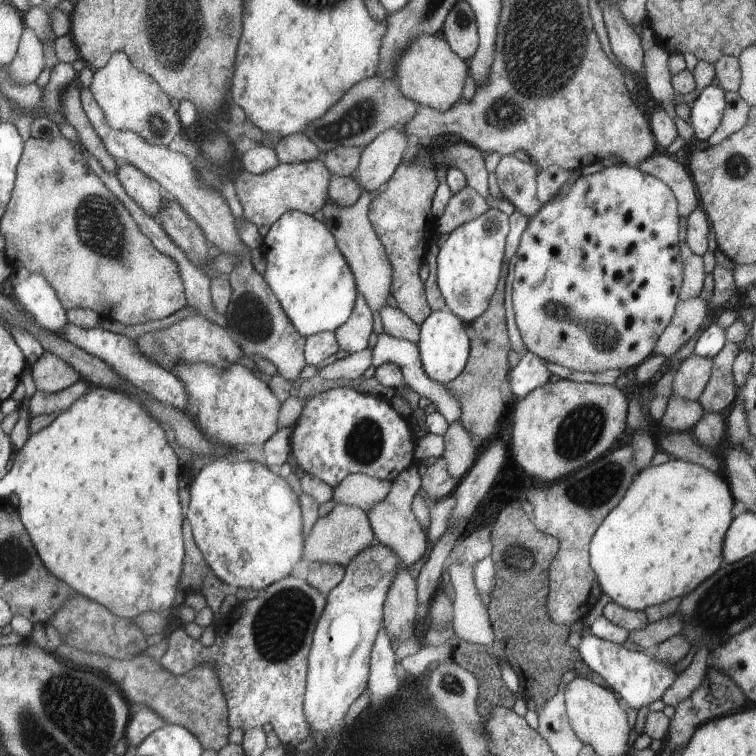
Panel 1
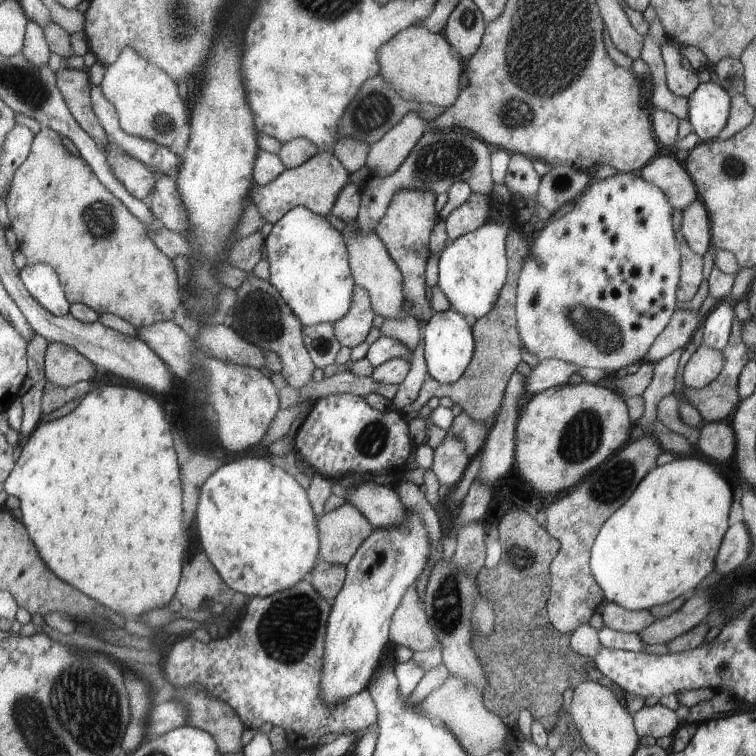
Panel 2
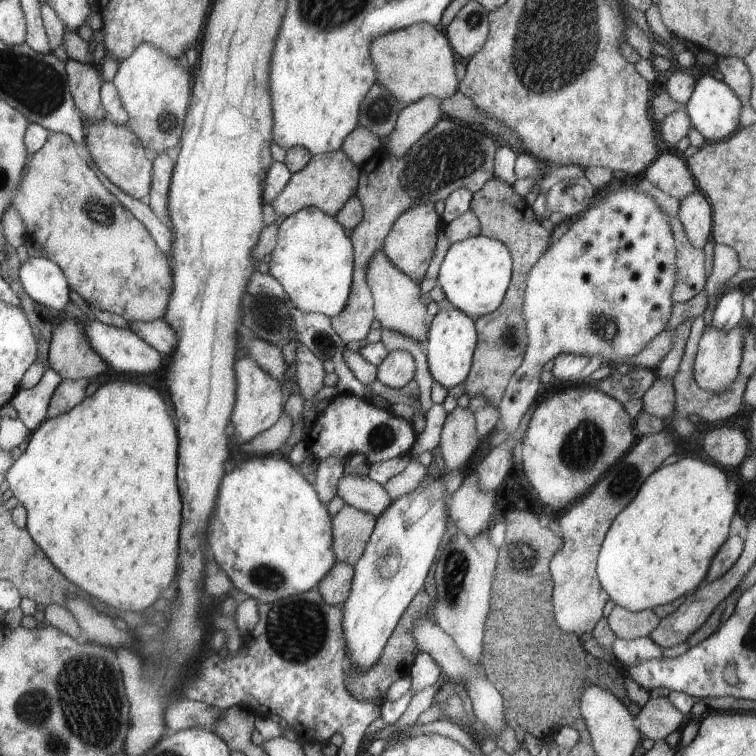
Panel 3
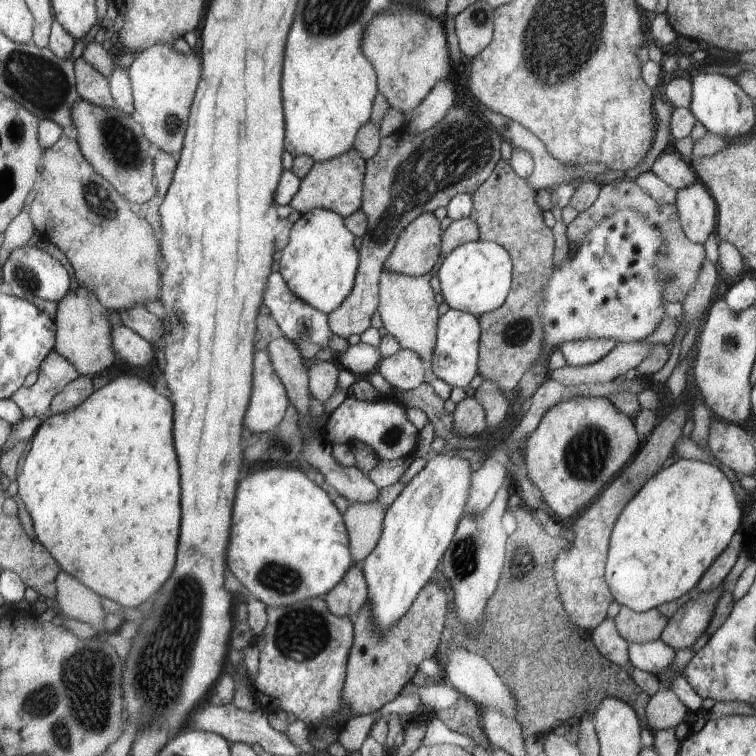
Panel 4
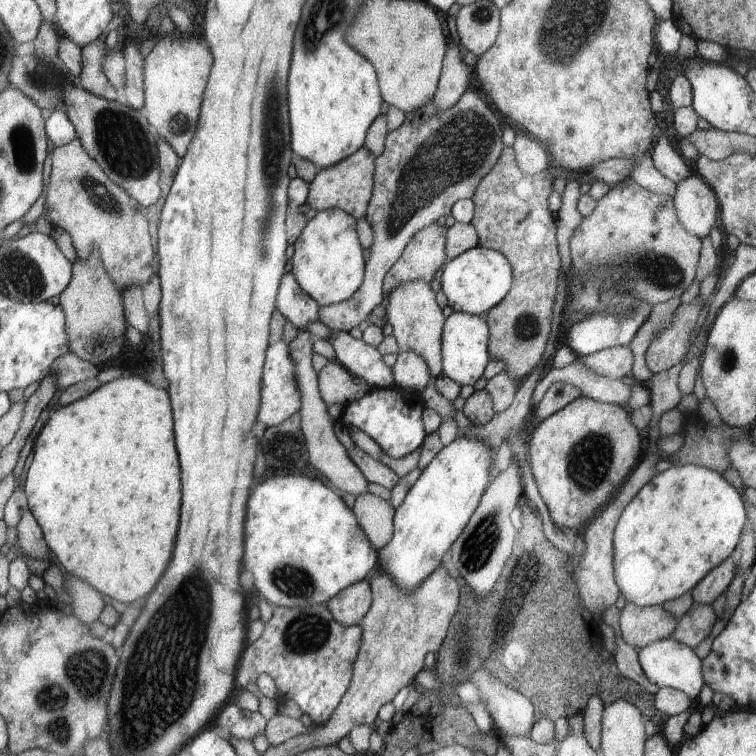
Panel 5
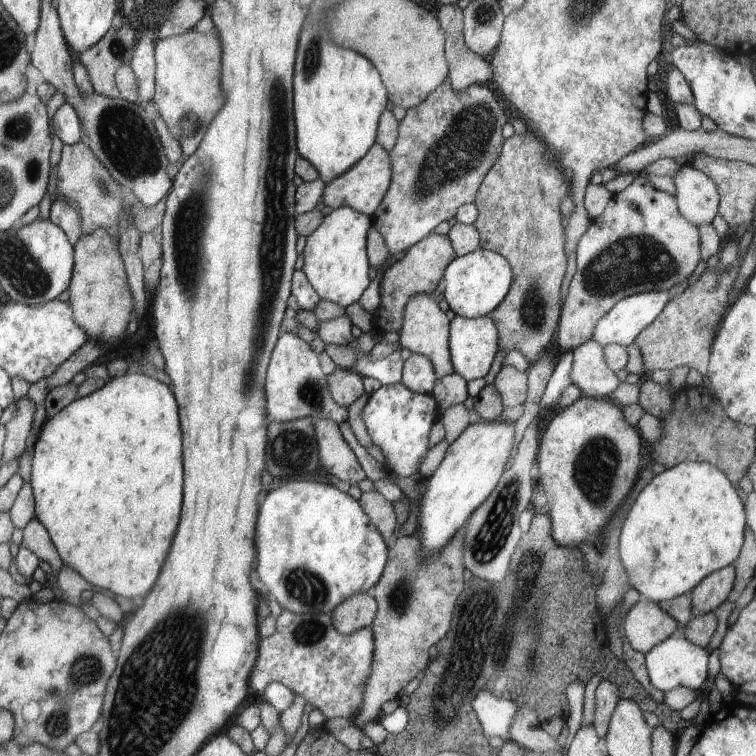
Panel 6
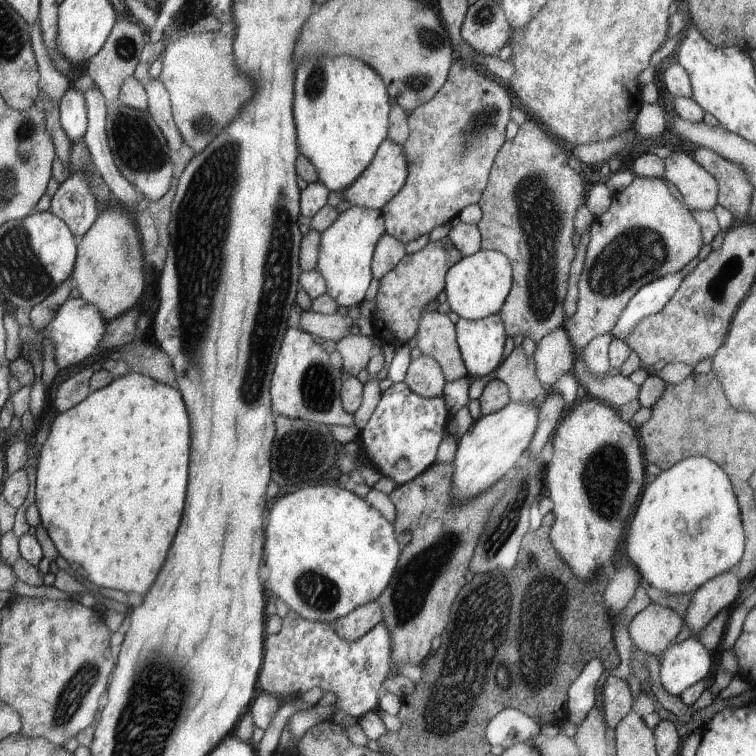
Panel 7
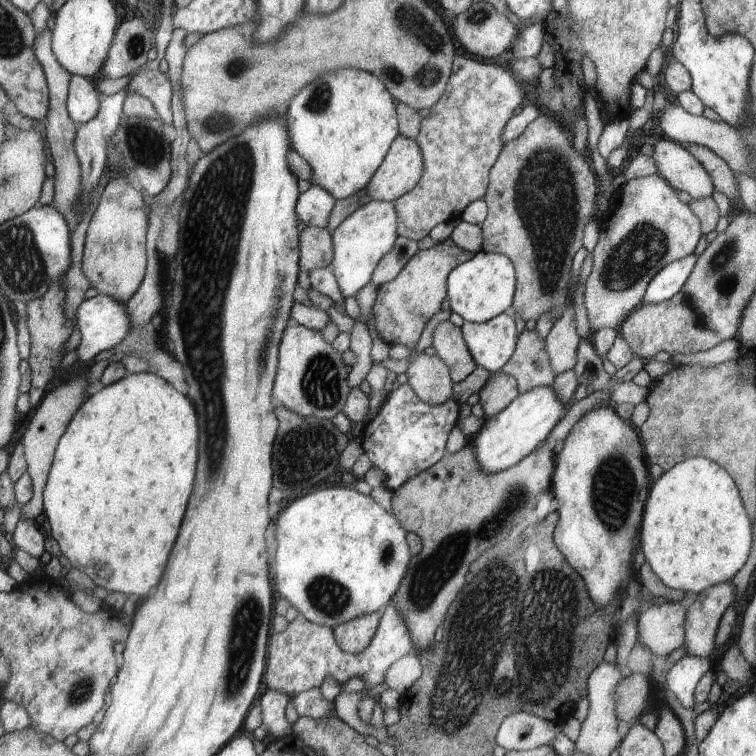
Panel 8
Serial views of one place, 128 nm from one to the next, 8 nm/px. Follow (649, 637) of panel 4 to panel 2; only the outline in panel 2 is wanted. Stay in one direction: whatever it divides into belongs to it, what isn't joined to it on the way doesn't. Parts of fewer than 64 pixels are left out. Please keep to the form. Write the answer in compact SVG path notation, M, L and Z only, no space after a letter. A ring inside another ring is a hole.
M607 603L602 612L603 625L623 634L639 634L643 628L649 627L654 619L649 609L630 611L615 603Z

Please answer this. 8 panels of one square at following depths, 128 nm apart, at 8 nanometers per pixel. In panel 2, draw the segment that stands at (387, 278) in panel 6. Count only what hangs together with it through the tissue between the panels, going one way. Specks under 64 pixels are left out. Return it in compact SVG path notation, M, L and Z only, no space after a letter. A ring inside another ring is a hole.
M401 188L399 192L395 192L390 206L387 207L386 215L382 216L374 230L379 240L386 245L386 251L391 260L398 265L399 272L402 274L403 300L407 300L411 304L409 316L415 316L415 319L419 318L423 322L426 322L433 313L430 302L427 302L427 298L425 298L423 268L425 268L425 260L427 260L427 236L437 222L437 214L433 208L435 197L434 192L421 188L417 190Z

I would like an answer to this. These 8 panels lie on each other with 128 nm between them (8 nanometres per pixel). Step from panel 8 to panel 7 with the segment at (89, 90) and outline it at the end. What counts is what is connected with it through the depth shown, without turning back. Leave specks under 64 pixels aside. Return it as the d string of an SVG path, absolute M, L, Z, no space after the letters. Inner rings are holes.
M68 84L59 100L59 124L65 130L65 136L74 142L81 139L86 131L87 108L83 93L75 91L71 85Z

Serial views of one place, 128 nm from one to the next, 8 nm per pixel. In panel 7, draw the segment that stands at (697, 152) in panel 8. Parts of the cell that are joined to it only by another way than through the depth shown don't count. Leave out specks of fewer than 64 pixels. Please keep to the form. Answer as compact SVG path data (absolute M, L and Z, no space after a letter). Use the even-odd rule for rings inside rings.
M698 147L692 157L701 168L707 170L719 183L719 206L729 210L734 220L747 219L753 187L747 173L738 164L724 159L713 150Z

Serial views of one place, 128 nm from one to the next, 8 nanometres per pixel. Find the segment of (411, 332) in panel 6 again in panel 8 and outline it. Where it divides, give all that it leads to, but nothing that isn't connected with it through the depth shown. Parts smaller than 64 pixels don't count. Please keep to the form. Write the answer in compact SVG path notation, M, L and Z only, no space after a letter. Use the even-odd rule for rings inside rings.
M449 319L439 322L431 334L431 348L450 370L450 379L459 382L466 378L474 369L474 358L463 340L461 328L457 328Z

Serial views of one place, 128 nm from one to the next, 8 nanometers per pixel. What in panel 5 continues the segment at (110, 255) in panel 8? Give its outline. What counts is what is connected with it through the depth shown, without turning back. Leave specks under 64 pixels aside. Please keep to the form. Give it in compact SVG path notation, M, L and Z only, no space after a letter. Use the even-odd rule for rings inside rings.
M93 250L85 260L72 258L73 261L73 278L70 279L69 286L66 290L60 292L59 305L66 318L67 348L69 353L73 353L81 360L89 361L96 367L101 367L103 362L111 360L121 348L123 348L123 312L121 312L121 296L119 288L115 282L107 276L106 269L103 268L99 260L99 252Z

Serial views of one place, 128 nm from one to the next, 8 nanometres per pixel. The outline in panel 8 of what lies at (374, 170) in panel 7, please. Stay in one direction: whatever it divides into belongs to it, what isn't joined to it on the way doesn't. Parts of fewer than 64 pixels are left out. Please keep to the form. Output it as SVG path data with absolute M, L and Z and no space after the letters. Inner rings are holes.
M397 135L383 162L366 184L367 196L373 201L397 200L415 184L423 174L423 154L413 138Z

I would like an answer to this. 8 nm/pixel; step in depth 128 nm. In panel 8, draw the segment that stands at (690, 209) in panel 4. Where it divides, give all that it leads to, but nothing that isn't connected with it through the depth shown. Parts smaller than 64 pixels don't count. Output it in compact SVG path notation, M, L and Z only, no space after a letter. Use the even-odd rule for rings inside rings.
M660 138L653 144L651 158L655 161L657 173L667 181L667 184L675 188L675 190L684 190L692 199L711 196L714 188L709 174L693 158L693 155L679 143L671 139L665 140Z

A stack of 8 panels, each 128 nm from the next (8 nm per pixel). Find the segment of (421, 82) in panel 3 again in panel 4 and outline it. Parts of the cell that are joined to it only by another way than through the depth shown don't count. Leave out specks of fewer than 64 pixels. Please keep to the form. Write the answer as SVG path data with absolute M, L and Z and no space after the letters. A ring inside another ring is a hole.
M415 8L375 14L363 28L362 53L373 65L377 90L387 104L399 112L409 112L430 94L434 84L449 78L449 52L438 18L431 18Z

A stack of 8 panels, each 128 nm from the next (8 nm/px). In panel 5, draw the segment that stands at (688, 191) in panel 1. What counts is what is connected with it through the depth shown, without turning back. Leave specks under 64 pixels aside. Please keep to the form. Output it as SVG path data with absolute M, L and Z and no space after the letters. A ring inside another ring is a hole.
M665 134L663 136L657 135L655 148L651 149L649 157L652 159L653 166L657 169L657 172L660 172L671 182L678 183L689 176L689 168L685 166L681 156L669 146Z

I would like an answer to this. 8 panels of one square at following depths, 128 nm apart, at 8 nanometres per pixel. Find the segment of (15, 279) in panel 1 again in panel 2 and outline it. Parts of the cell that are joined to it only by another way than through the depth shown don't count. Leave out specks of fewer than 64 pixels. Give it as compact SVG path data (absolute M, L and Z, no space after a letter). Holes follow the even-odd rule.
M26 264L19 269L19 278L35 302L49 314L59 317L68 313L70 302L63 292L58 274L49 264Z

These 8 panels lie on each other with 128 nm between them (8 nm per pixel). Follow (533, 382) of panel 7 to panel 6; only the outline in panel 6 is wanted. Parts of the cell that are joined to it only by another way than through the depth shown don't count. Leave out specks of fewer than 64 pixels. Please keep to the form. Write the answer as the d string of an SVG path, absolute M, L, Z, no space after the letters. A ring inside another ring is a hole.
M501 366L493 382L501 394L504 406L519 406L527 398L527 371L519 372L513 366Z

